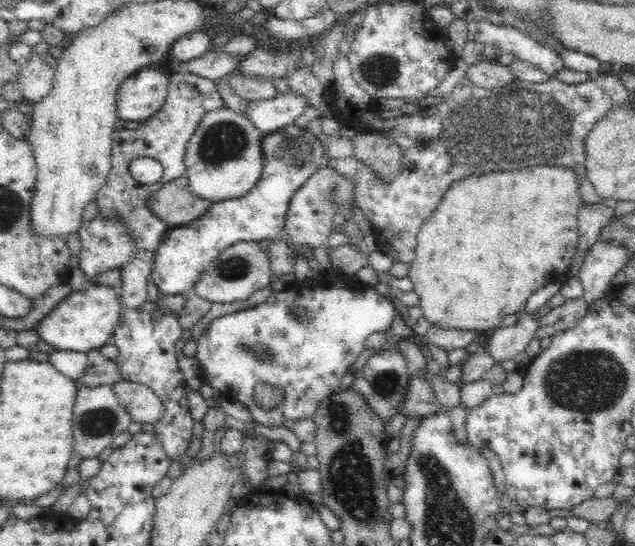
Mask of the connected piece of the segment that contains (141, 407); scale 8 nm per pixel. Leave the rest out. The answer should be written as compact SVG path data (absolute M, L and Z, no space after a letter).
M122 380L114 383L113 389L121 406L128 411L134 422L154 424L163 419L164 403L149 386Z

